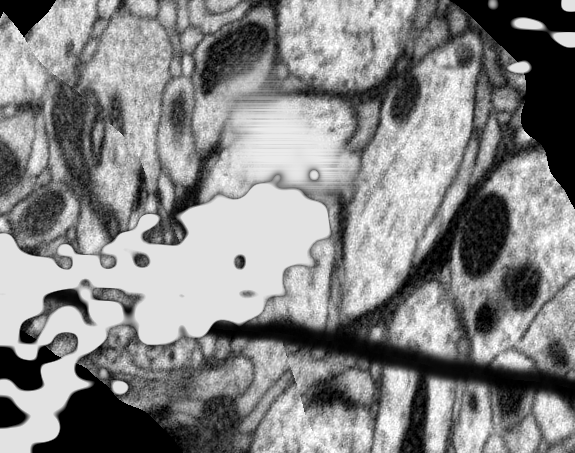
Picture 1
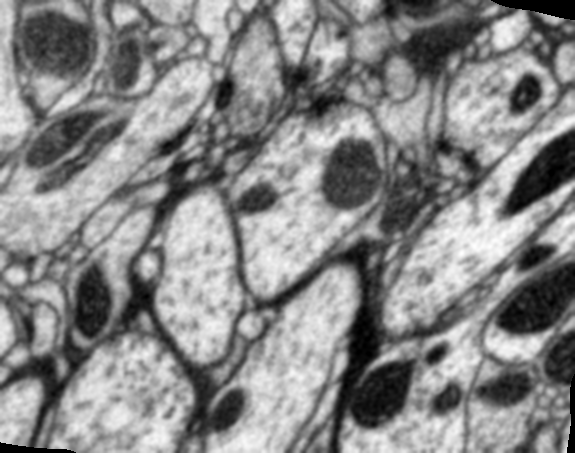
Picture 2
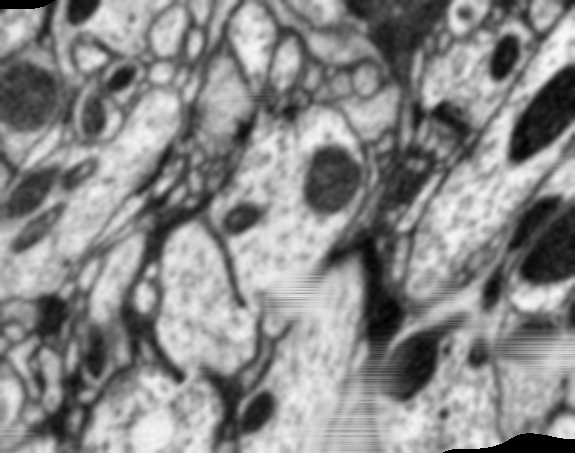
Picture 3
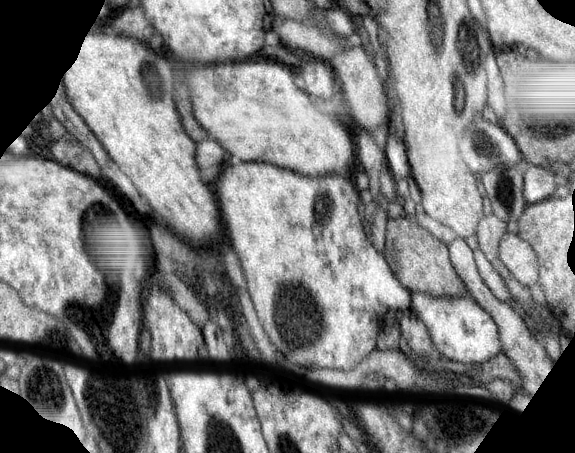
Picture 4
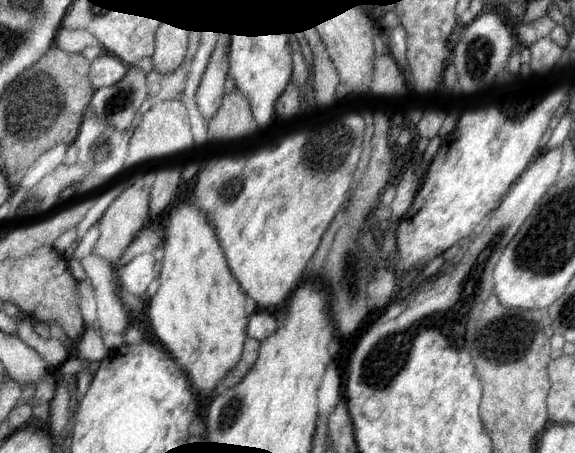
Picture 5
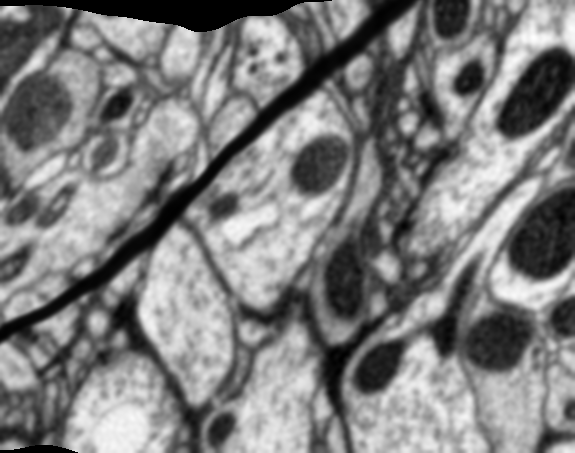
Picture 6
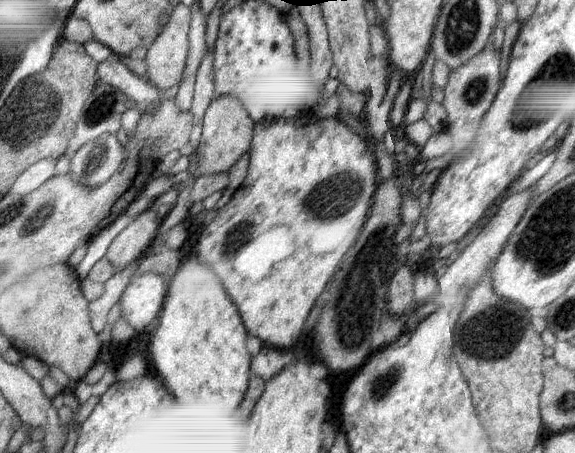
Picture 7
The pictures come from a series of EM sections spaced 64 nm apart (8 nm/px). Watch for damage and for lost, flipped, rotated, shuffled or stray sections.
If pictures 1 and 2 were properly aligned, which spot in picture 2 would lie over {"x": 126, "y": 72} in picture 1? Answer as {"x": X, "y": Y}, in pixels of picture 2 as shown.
{"x": 45, "y": 201}

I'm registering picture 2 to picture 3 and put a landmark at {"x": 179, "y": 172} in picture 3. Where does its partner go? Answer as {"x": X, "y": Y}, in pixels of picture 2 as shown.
{"x": 198, "y": 148}

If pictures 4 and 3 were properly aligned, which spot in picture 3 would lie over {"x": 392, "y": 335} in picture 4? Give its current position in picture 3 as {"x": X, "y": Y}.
{"x": 292, "y": 95}

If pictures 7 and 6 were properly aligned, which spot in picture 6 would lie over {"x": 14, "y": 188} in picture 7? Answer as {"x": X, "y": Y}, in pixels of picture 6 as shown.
{"x": 19, "y": 189}

